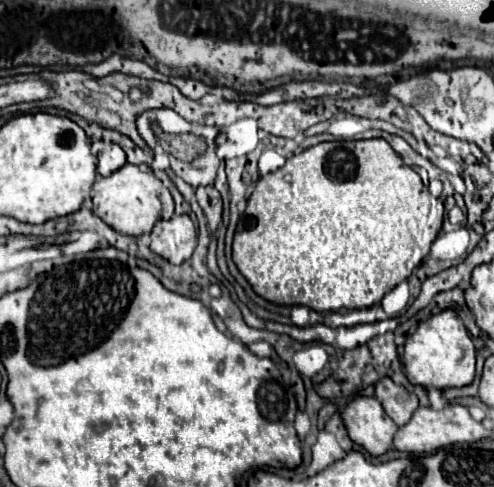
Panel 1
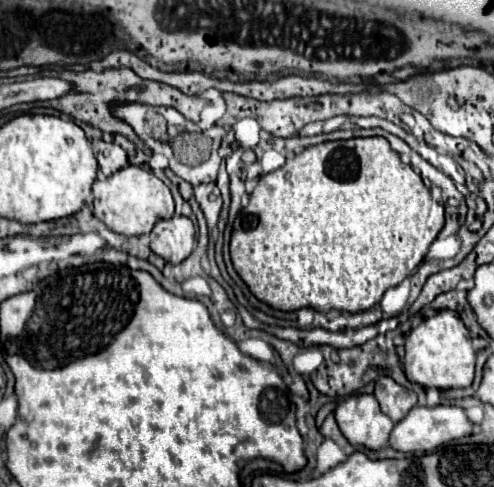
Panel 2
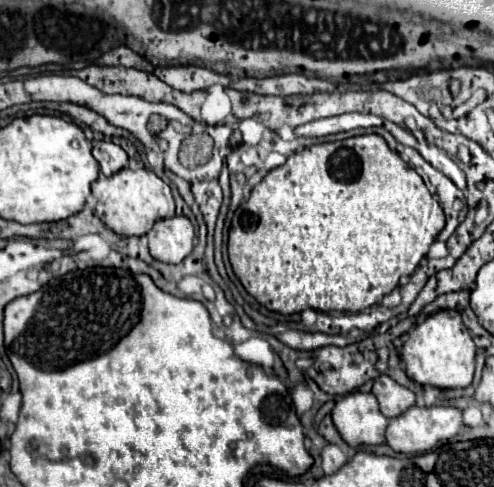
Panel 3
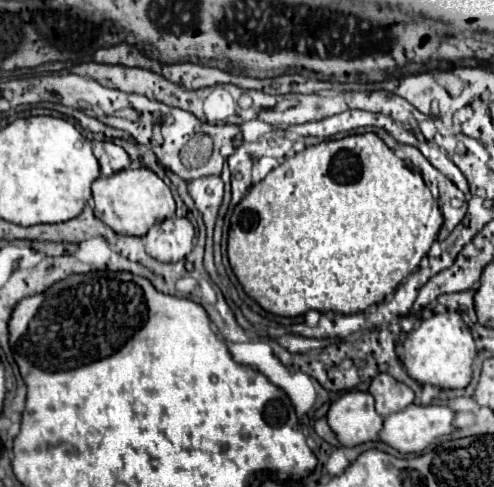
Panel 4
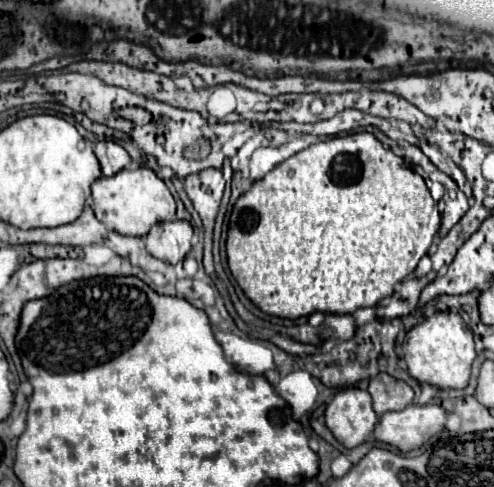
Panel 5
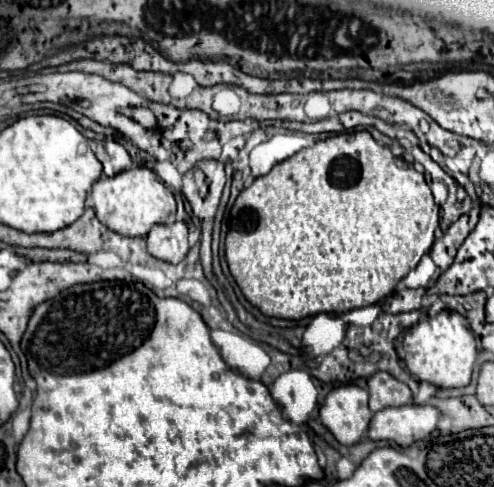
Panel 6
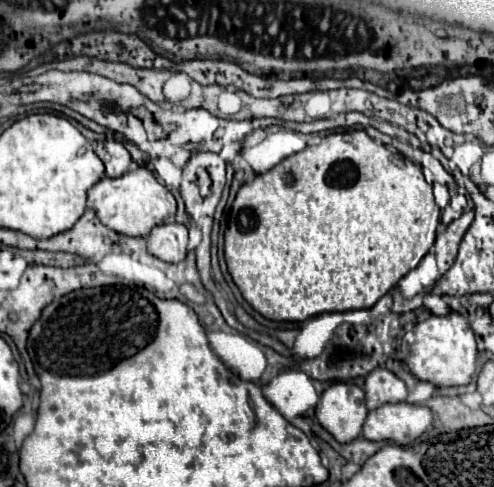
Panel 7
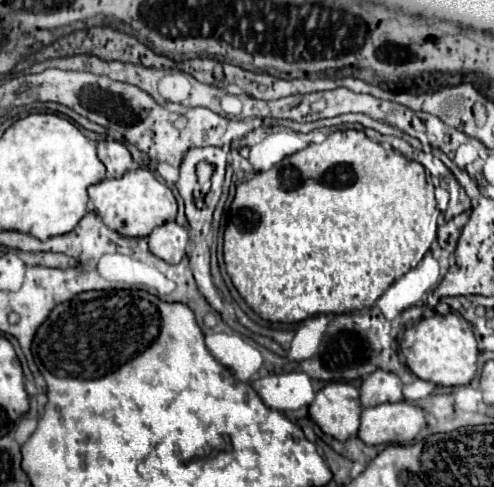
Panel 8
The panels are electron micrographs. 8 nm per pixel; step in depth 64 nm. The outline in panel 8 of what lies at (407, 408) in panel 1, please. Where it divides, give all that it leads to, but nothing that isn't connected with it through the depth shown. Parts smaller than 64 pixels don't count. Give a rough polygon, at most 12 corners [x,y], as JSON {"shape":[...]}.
{"shape":[[376,370],[360,386],[364,408],[402,400],[396,374]]}

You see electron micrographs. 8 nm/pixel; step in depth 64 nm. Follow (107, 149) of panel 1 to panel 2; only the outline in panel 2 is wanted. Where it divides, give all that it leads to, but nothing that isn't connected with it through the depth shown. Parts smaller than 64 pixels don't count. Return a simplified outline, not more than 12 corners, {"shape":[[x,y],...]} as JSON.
{"shape":[[104,140],[94,142],[102,174],[128,166],[126,152]]}

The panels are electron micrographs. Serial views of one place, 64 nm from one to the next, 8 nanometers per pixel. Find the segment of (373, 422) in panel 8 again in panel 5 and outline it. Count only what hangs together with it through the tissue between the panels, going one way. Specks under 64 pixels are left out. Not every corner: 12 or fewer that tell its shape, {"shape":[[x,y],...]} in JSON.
{"shape":[[440,406],[384,412],[372,434],[402,452],[442,432]]}

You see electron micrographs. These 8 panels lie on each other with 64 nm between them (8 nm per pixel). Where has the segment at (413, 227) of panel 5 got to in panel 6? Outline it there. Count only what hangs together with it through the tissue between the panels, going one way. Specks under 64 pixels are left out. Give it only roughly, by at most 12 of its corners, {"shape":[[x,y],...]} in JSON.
{"shape":[[366,130],[244,188],[226,262],[264,316],[390,296],[430,186]]}

